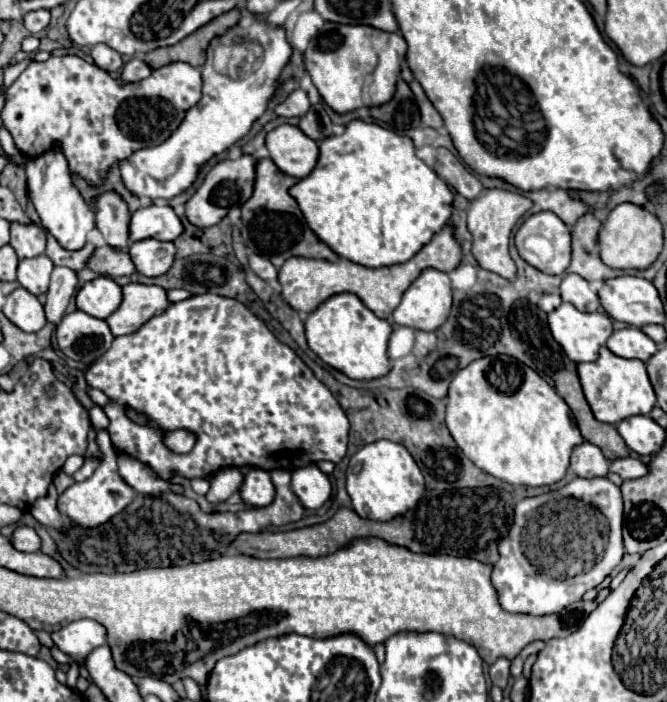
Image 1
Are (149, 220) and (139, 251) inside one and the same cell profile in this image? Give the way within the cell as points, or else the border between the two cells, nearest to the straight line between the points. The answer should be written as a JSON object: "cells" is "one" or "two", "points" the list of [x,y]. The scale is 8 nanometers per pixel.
{"cells":"two","points":[[131,243],[139,242],[140,240],[147,240],[148,238],[155,238],[156,240],[161,240],[164,242],[173,241]]}

